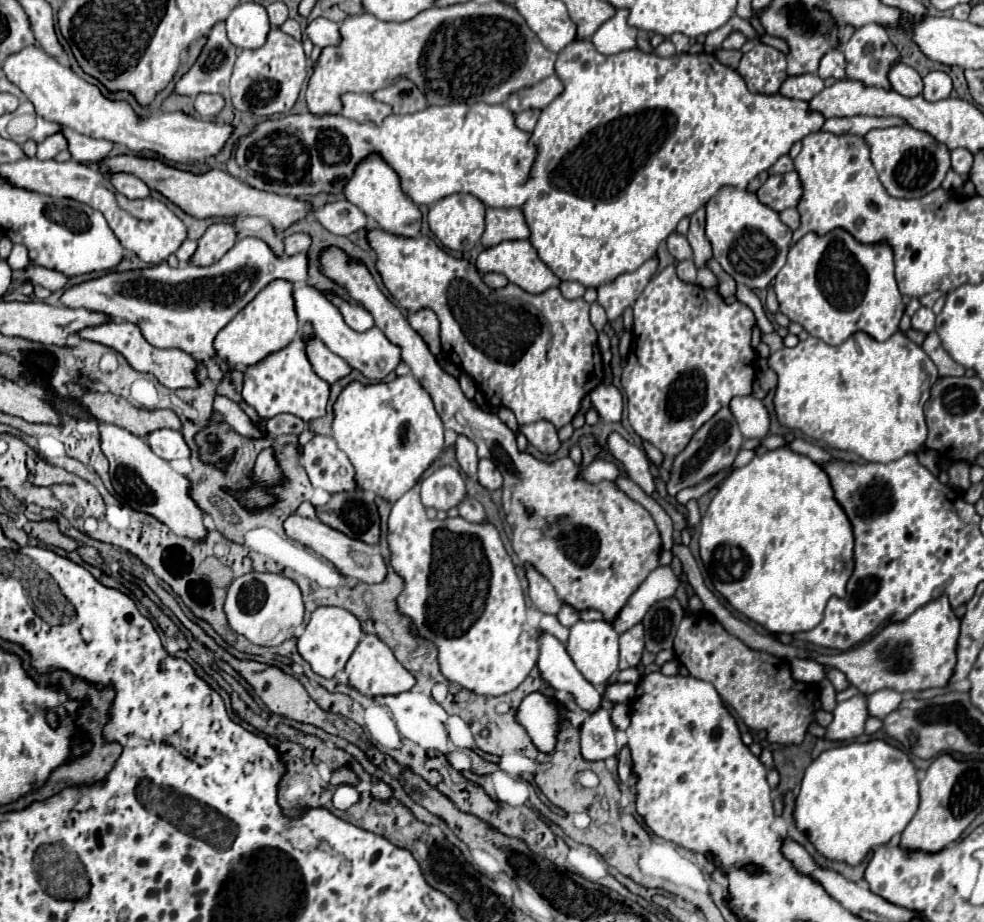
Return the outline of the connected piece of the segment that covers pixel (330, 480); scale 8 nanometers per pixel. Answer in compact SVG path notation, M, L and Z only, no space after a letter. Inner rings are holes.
M314 435L304 445L300 463L306 469L314 487L320 487L328 493L356 489L354 479L352 479L354 469L346 453L342 453L338 445L334 445L332 437Z

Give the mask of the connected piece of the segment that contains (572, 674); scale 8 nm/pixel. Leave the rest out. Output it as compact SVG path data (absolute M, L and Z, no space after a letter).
M542 631L538 637L538 671L540 677L554 689L570 693L576 703L590 713L590 709L598 709L602 697L594 685L590 685L582 673L578 673L574 661L570 661L564 643L560 643L554 635Z

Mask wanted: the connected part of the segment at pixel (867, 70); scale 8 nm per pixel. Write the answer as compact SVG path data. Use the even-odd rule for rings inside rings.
M870 23L856 29L842 51L846 55L846 79L860 81L866 87L890 89L888 73L900 61L900 53L884 27Z

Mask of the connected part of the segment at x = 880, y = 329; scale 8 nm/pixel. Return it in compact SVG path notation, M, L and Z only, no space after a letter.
M834 229L822 237L808 233L796 245L790 247L786 265L774 279L774 291L780 303L780 311L800 323L812 337L822 339L828 345L840 345L856 331L866 331L876 341L886 341L900 331L900 319L904 315L904 301L898 293L894 279L894 259L888 245L862 245L850 237L844 229Z

